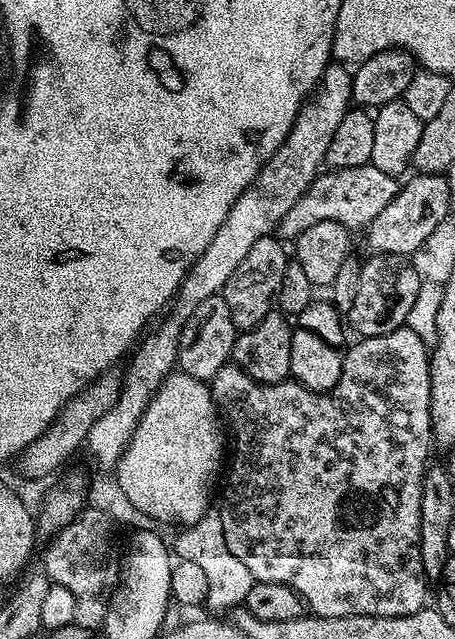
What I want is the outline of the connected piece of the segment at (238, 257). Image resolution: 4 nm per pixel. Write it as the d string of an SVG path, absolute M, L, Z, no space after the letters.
M338 61L327 64L325 73L319 78L318 87L311 92L310 99L297 113L297 121L293 121L289 137L285 137L273 157L269 157L269 161L263 164L257 178L243 190L241 197L237 197L233 209L229 209L229 217L221 221L221 229L217 229L213 241L209 241L209 245L205 247L205 253L197 257L197 261L181 281L179 292L175 294L169 310L158 320L160 323L155 335L144 334L141 342L134 348L127 373L123 373L121 377L119 400L87 434L85 451L95 458L97 466L111 469L118 464L149 401L157 393L159 386L176 370L181 333L197 305L201 305L205 297L213 297L222 292L229 277L233 277L233 269L241 265L245 253L249 253L249 249L253 249L253 244L261 241L261 237L272 234L278 228L285 213L289 213L289 209L293 209L293 205L301 201L305 189L309 189L311 182L321 173L329 141L333 141L333 133L337 133L341 117L345 117L345 113L353 107L351 77L352 72L344 64Z

